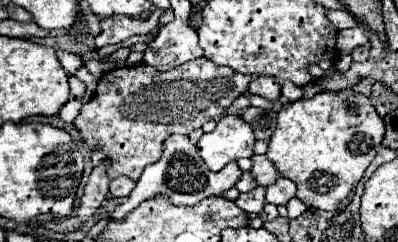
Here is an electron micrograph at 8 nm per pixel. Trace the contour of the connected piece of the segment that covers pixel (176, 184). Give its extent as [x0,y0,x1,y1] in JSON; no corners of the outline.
[110,135,242,221]

